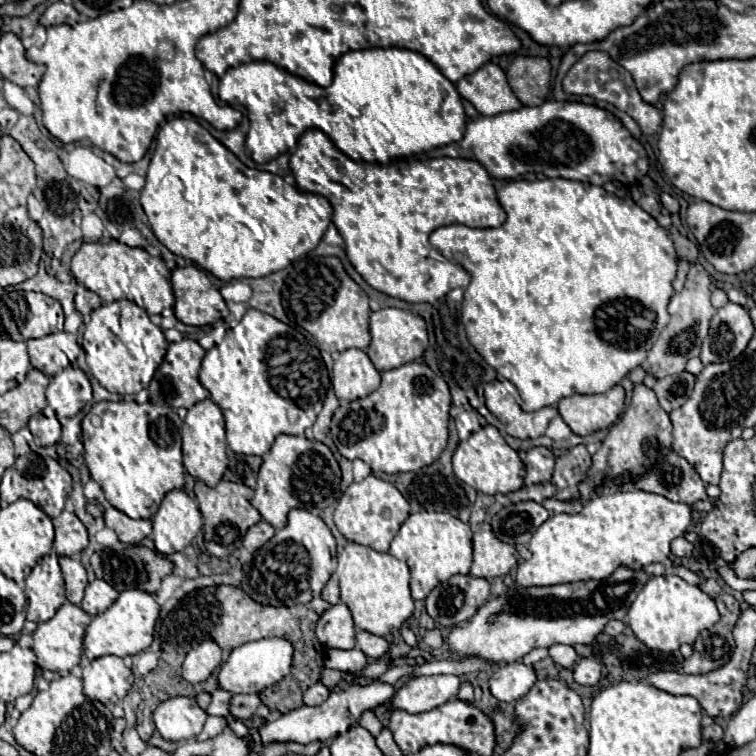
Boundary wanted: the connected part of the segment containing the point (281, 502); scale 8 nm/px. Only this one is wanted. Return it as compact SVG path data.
M276 436L270 452L264 454L264 462L258 472L258 484L254 498L250 500L260 516L276 530L286 526L288 512L292 508L322 510L340 498L340 468L330 448L322 442L308 440L304 436Z

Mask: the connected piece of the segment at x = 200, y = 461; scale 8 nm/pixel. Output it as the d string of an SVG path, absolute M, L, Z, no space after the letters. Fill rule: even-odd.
M202 400L188 410L188 416L182 426L182 454L184 468L190 476L202 480L206 486L216 486L227 470L228 457L226 450L231 449L226 439L225 420L222 410L212 400Z

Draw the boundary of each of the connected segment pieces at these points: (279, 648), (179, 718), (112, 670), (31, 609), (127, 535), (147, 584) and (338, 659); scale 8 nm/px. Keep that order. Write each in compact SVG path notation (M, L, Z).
M262 638L256 642L242 644L242 646L234 648L230 652L228 660L222 664L220 674L218 674L220 688L230 690L234 694L242 694L242 692L250 692L250 694L256 692L258 694L264 688L278 684L278 680L282 680L290 674L292 656L294 656L294 646L284 638Z
M176 696L164 700L154 710L154 724L156 730L162 734L164 740L180 742L190 740L200 734L208 714L198 706L194 698Z
M100 656L100 658L94 658L90 660L86 666L84 666L84 694L92 700L100 700L104 706L114 706L118 704L126 694L128 690L132 688L132 682L134 682L134 674L132 670L124 664L124 660L120 656Z
M54 552L38 560L25 580L24 592L28 596L27 620L32 622L50 620L66 602L64 580Z
M106 506L104 522L126 544L140 544L152 532L152 520L132 520L112 506Z
M126 546L120 550L108 548L104 554L104 580L114 584L118 592L124 590L144 590L156 594L162 586L162 578L172 574L174 564L146 548L146 546Z
M352 648L352 650L328 650L326 656L326 668L336 668L340 672L362 672L366 668L368 660L366 654L360 648Z

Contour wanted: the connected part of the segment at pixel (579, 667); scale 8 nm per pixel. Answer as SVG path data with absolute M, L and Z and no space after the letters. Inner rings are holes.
M588 658L578 660L572 668L574 680L582 686L596 686L600 680L600 670L602 670L602 666L596 660L588 660Z

